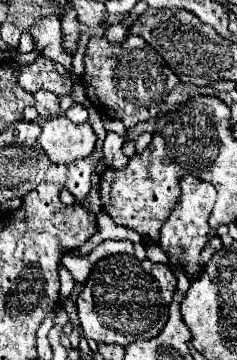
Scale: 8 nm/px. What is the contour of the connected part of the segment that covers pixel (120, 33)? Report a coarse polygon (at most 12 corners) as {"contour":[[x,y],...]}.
{"contour":[[128,16],[122,24],[108,26],[104,36],[110,42],[122,42],[128,26],[136,18]]}

